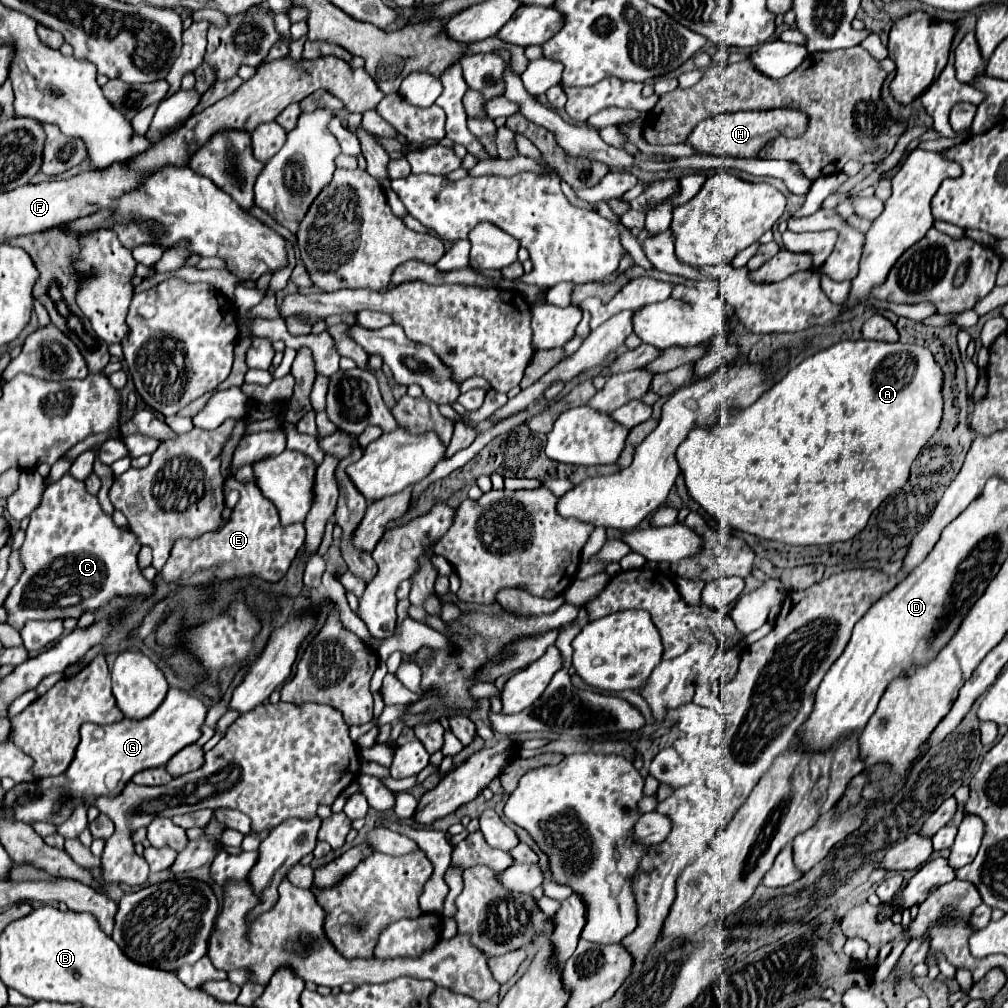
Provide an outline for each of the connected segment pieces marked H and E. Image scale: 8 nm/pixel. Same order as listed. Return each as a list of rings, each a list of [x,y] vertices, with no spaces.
[[[775,108],[775,110],[747,110],[747,112],[733,112],[733,114],[717,114],[713,118],[707,118],[695,126],[691,136],[687,138],[687,144],[697,148],[703,154],[711,156],[745,156],[753,158],[761,152],[763,146],[767,146],[771,140],[779,136],[797,138],[805,134],[809,128],[809,118],[801,110],[791,108]]]
[[[231,480],[229,486],[241,492],[241,500],[233,508],[231,518],[219,530],[207,532],[201,538],[179,538],[171,550],[167,564],[163,566],[163,576],[167,582],[207,584],[215,578],[233,578],[247,574],[259,574],[269,582],[277,582],[289,570],[299,546],[305,540],[303,524],[283,526],[279,522],[275,504],[267,500],[267,496],[263,496],[263,492],[255,484],[245,486],[237,480]]]

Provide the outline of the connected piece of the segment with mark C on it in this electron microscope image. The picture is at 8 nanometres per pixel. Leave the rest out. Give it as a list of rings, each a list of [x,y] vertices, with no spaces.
[[[69,472],[47,488],[41,504],[31,512],[31,520],[27,526],[27,536],[21,546],[21,560],[25,572],[19,582],[13,586],[5,608],[9,612],[7,622],[21,630],[29,620],[53,620],[53,618],[79,618],[87,610],[99,610],[113,596],[133,596],[153,592],[149,580],[143,578],[141,568],[137,564],[141,544],[133,532],[121,530],[113,524],[113,520],[101,510],[95,496],[91,496],[83,481],[74,479]]]

